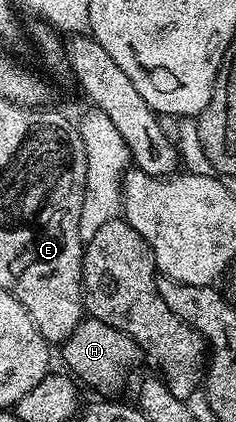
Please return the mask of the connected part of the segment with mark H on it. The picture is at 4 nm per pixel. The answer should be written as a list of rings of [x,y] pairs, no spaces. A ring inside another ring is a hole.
[[[94,319],[83,320],[73,331],[73,335],[69,335],[69,339],[62,342],[61,349],[63,361],[68,365],[66,368],[80,382],[83,380],[89,388],[96,389],[99,395],[117,394],[115,392],[126,383],[131,368],[138,363],[139,357],[141,358],[139,344],[128,333],[117,331],[117,327],[109,327],[109,323]]]

